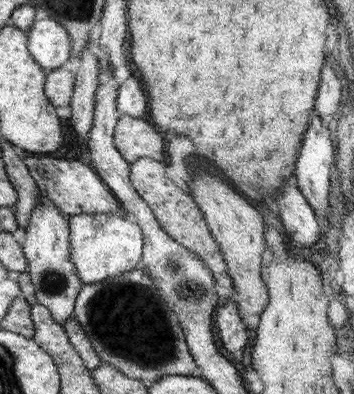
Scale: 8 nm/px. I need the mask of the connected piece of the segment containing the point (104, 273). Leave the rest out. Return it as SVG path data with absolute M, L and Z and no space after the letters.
M79 214L68 216L71 258L83 284L117 277L141 267L143 232L132 218L113 214Z

